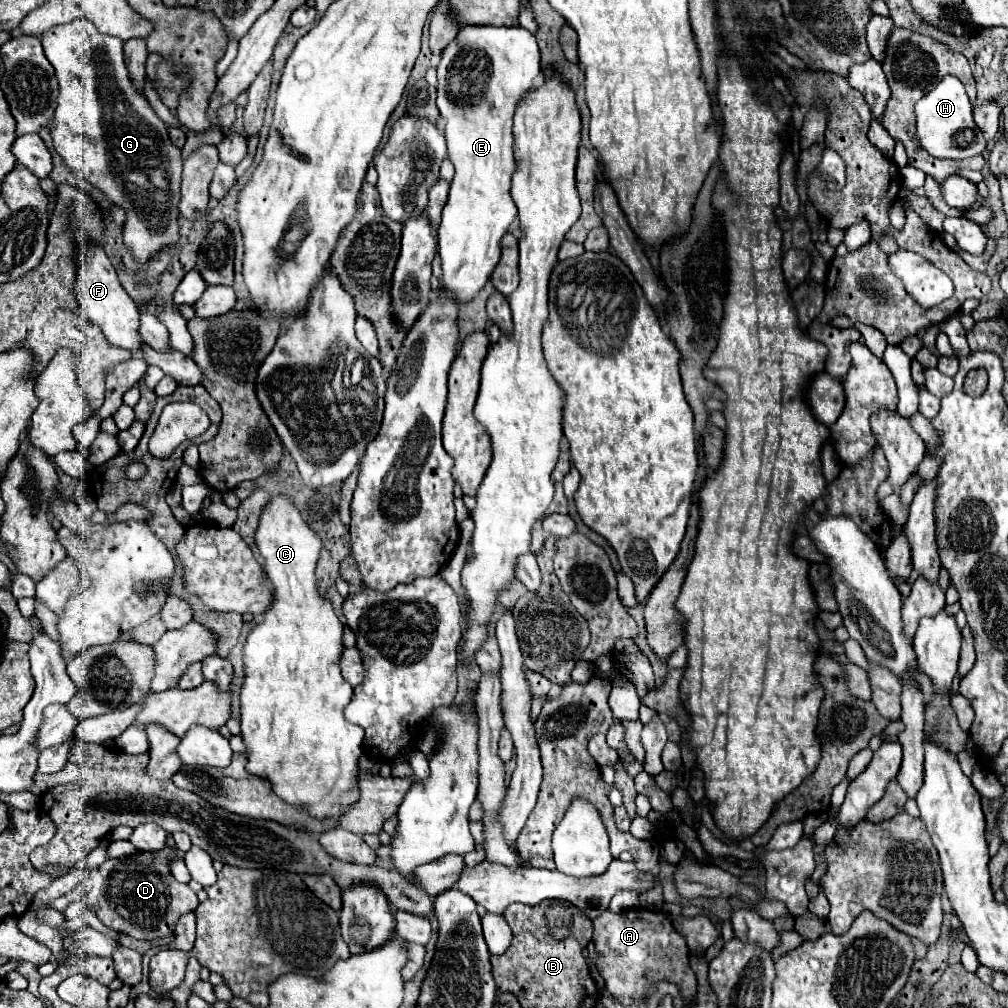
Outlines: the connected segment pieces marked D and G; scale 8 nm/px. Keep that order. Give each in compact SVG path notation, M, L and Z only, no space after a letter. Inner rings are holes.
M164 847L160 853L156 851L156 853L132 855L136 859L108 859L110 885L108 879L92 881L92 875L88 875L88 881L84 879L70 893L52 901L52 907L64 913L72 901L82 901L88 909L92 909L98 915L98 919L106 927L114 931L126 933L140 941L170 937L174 935L174 925L180 919L180 915L190 913L198 907L196 893L188 885L182 885L174 877L170 877L168 859L172 859L174 855L178 855L178 851L170 851L168 847ZM108 887L110 887L110 895L108 895Z
M76 19L68 25L58 25L58 27L52 27L50 31L46 31L42 35L42 47L44 47L44 53L46 53L46 59L52 63L54 71L56 71L56 79L58 79L58 107L54 111L54 117L52 121L48 123L50 127L50 135L52 135L52 141L54 141L54 149L56 153L62 157L62 163L78 175L78 179L94 185L96 189L100 189L108 201L116 207L122 207L126 211L126 221L124 221L124 245L126 249L132 253L134 261L136 263L148 263L152 257L156 257L160 251L164 249L170 249L174 245L178 245L178 239L180 239L180 233L178 233L178 219L180 219L180 213L178 213L178 203L180 203L180 173L182 173L182 149L178 149L170 137L168 137L168 125L154 113L154 109L150 107L148 99L142 95L142 91L136 91L136 87L132 87L132 81L128 81L128 69L124 67L124 53L122 53L122 39L116 39L112 35L104 35L100 33L88 19Z

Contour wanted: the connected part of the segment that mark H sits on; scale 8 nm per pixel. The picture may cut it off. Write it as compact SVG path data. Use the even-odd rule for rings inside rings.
M946 75L938 87L934 87L916 103L916 127L922 147L940 159L968 159L984 153L986 149L982 131L976 131L976 123L972 119L972 103L964 91L964 85L952 75Z

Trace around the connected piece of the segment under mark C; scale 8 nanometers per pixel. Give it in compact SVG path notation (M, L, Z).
M278 495L274 497L262 511L260 517L260 527L256 531L256 549L258 555L262 559L262 567L268 575L268 579L274 585L274 601L270 605L270 609L264 613L264 621L258 623L254 627L254 631L248 635L248 641L244 645L244 665L246 665L246 675L244 675L244 683L240 689L240 709L242 709L242 741L246 745L246 753L248 753L248 771L260 779L268 779L274 793L284 799L286 803L294 805L294 807L302 807L308 811L308 815L316 817L316 819L324 819L324 817L338 817L344 811L348 811L356 799L360 797L358 787L356 787L356 779L358 779L358 759L362 755L362 739L364 739L364 731L358 725L352 725L344 719L344 707L350 703L350 695L352 695L352 687L342 679L340 675L340 655L342 655L342 623L338 621L332 605L316 591L316 577L314 577L314 569L320 557L320 539L318 535L302 521L300 513L296 511L296 507L292 505L292 501L286 495Z

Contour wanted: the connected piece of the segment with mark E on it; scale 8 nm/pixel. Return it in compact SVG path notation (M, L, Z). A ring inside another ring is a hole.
M460 27L456 39L442 51L442 61L438 65L438 109L440 109L440 115L446 123L446 143L448 143L448 159L452 161L452 165L456 167L456 175L454 175L454 181L450 183L450 195L448 195L448 203L442 211L442 221L440 221L440 227L438 227L438 249L440 249L440 257L442 257L442 285L448 293L452 293L458 303L466 303L470 301L482 287L484 283L490 279L490 273L492 269L496 267L496 263L500 261L500 239L504 237L504 233L508 231L510 223L516 219L516 205L510 197L510 179L512 179L512 173L514 173L514 155L512 155L512 145L514 145L514 137L512 137L512 115L514 115L514 109L516 109L516 103L520 101L520 95L524 91L530 91L536 87L536 81L540 77L540 53L538 53L538 43L536 43L536 37L526 31L524 27Z

